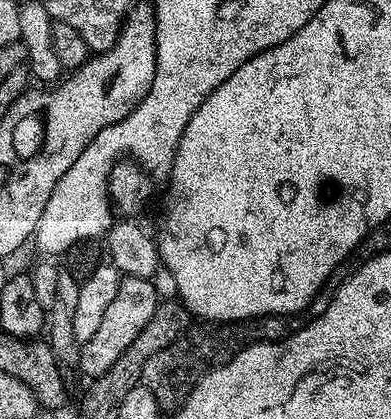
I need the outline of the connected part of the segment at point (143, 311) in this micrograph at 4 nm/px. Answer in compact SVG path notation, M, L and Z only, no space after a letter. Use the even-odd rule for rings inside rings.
M125 277L122 278L119 285L119 293L115 293L115 301L107 305L106 312L103 313L103 322L100 323L99 329L95 329L95 337L91 341L81 344L81 361L79 371L89 375L90 380L99 378L119 357L123 357L123 349L143 333L143 327L155 313L159 296L157 296L156 282L153 279L144 279L143 277Z

